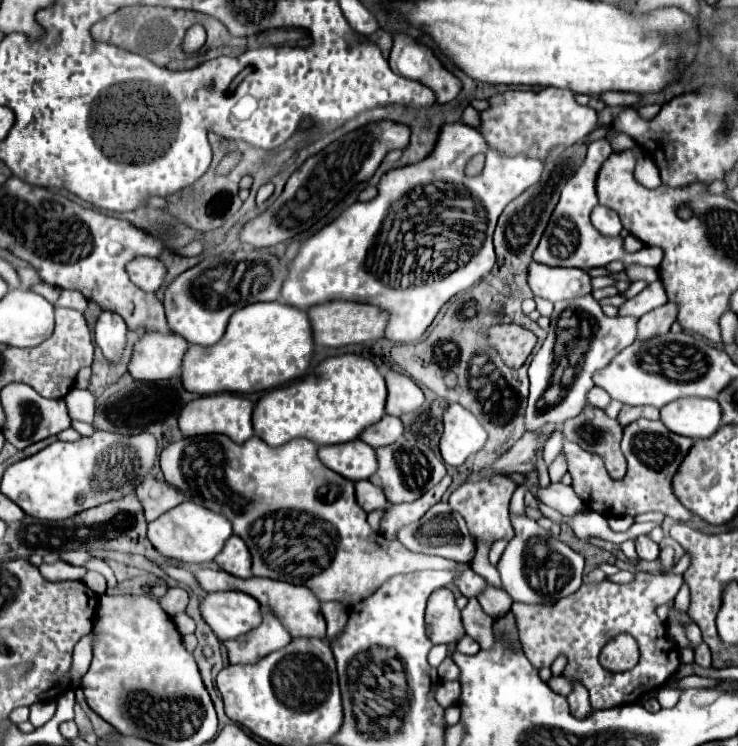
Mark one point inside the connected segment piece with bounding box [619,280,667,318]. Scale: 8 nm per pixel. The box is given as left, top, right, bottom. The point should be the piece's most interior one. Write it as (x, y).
(654, 295)

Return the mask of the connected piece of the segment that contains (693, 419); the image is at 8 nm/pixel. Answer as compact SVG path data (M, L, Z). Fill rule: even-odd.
M683 398L661 408L661 422L675 434L687 438L707 438L721 426L721 408L717 400Z

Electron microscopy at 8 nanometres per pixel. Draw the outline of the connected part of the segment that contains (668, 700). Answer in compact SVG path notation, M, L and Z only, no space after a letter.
M661 688L661 692L659 692L657 700L659 700L661 708L673 708L673 706L677 704L679 696L681 696L681 690L671 690L671 688Z

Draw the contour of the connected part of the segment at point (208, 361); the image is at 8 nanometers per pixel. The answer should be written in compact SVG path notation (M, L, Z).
M259 302L237 310L223 334L223 340L213 346L189 346L187 356L183 356L181 382L187 392L195 394L219 394L219 392L239 392L251 394L269 388L283 386L295 378L301 378L313 356L313 334L307 320L307 312L281 304L281 302Z

